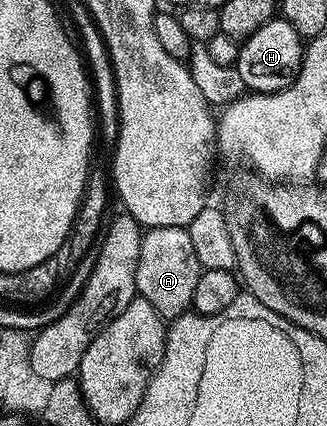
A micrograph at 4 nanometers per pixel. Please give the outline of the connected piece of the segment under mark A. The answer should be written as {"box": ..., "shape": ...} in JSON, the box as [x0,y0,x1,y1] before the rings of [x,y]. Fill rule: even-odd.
{"box":[135,226,201,318],"shape":[[[161,226],[144,231],[141,242],[141,258],[137,262],[135,291],[164,318],[182,316],[191,308],[193,290],[201,269],[197,254],[193,254],[193,242],[189,242],[186,228]]]}

